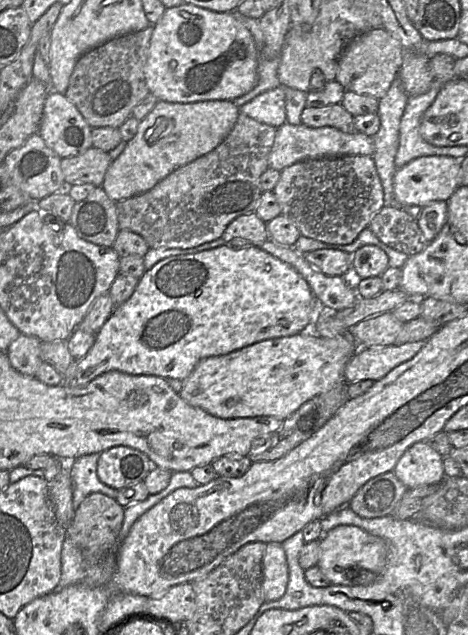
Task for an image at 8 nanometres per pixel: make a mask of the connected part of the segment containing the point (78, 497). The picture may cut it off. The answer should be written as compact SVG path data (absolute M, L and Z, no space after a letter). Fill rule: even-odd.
M100 453L84 455L68 463L72 481L73 507L76 510L81 502L91 493L102 493L116 498L118 490L102 483L97 475Z

